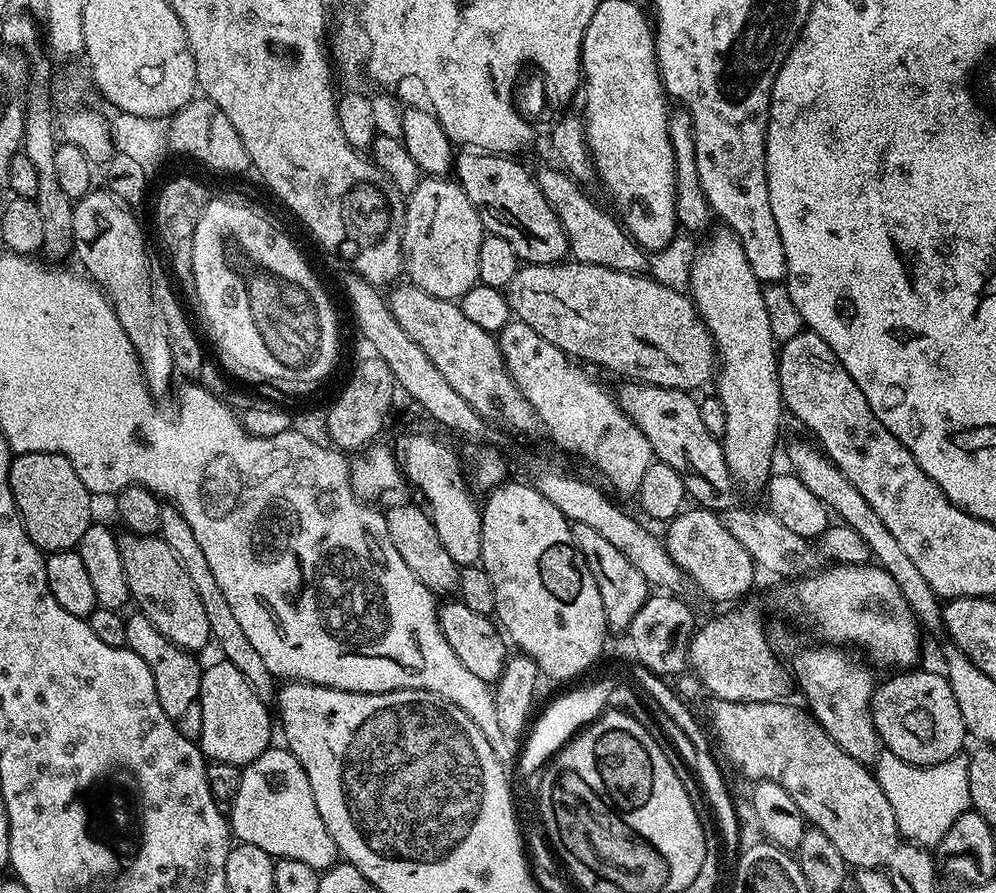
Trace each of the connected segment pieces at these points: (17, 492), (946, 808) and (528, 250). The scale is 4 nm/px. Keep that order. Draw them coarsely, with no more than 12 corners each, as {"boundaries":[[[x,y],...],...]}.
{"boundaries":[[[57,452],[13,455],[12,497],[41,552],[75,549],[94,497]],[[968,756],[874,775],[903,839],[935,846],[970,808]],[[464,150],[460,188],[524,264],[569,255],[535,175],[508,154]]]}

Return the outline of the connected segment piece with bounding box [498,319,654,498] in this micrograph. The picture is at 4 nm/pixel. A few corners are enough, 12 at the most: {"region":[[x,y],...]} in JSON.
{"region":[[513,319],[500,353],[543,431],[635,497],[654,462],[581,365]]}

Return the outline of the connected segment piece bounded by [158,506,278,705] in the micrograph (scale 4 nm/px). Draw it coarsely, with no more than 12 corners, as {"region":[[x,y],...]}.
{"region":[[175,506],[158,535],[194,585],[219,655],[271,705],[277,681],[234,619],[202,546]]}

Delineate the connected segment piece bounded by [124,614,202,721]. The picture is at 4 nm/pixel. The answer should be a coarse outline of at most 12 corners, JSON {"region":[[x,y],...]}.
{"region":[[142,614],[128,616],[126,646],[154,674],[169,720],[200,698],[202,664]]}

